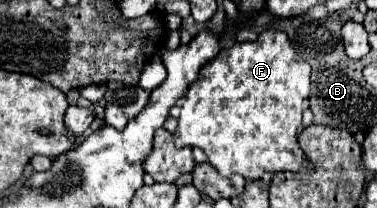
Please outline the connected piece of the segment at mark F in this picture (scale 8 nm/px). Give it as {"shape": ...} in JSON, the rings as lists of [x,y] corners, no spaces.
{"shape":[[[266,30],[254,42],[236,42],[232,48],[224,48],[212,62],[208,62],[198,78],[190,84],[174,132],[176,146],[198,146],[208,156],[208,162],[220,176],[240,174],[256,180],[266,172],[278,170],[310,170],[300,146],[298,126],[302,124],[302,104],[311,91],[311,66],[296,56],[296,50],[288,42],[288,36],[280,30]]]}

